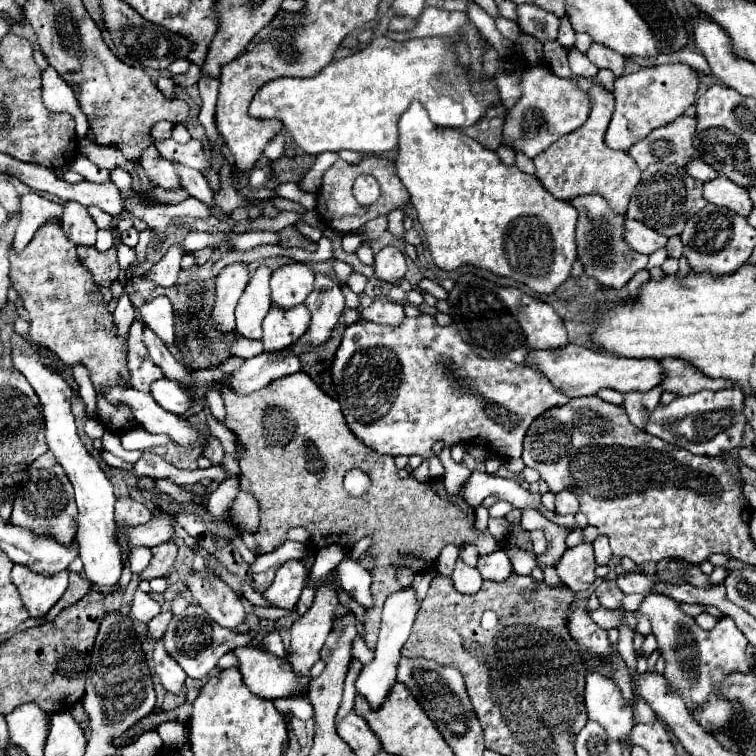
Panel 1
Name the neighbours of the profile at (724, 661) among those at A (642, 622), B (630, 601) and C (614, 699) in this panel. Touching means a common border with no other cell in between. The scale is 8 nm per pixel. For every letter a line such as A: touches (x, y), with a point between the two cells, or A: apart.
A: touches (648, 618)
B: touches (645, 598)
C: apart

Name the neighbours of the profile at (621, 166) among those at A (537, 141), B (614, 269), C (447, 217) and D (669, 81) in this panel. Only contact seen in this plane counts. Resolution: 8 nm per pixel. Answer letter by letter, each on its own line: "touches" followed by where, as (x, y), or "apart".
A: touches (572, 131)
B: touches (600, 196)
C: touches (550, 191)
D: touches (607, 128)

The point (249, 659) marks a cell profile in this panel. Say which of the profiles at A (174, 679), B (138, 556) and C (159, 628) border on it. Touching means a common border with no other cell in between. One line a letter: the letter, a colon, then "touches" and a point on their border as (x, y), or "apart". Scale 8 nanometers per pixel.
A: apart
B: apart
C: apart

